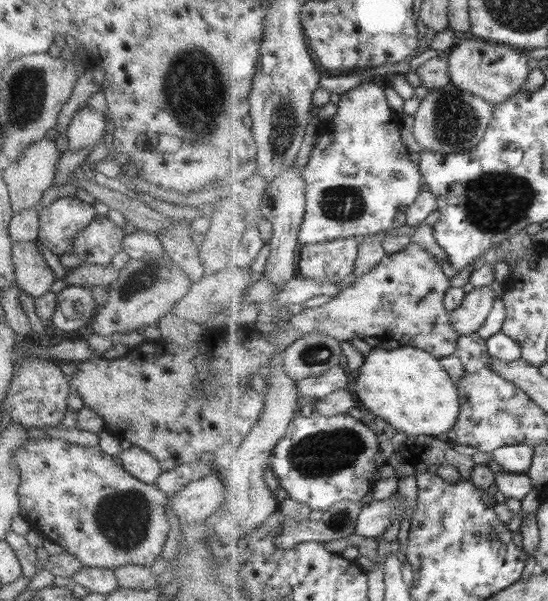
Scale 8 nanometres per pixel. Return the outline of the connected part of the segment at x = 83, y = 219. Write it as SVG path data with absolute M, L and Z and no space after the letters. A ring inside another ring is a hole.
M74 195L56 198L46 207L37 205L36 214L39 219L36 243L57 256L72 252L68 243L96 216L92 204Z

